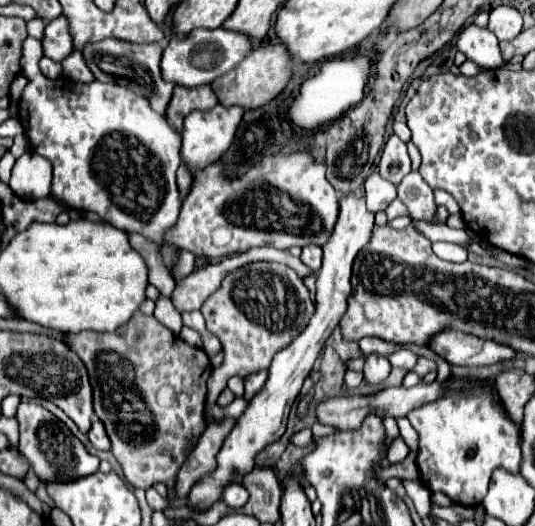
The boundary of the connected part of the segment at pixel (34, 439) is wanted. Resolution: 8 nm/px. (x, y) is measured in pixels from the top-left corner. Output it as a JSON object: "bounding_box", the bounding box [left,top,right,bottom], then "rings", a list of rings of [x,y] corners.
{"bounding_box":[17,403,99,483],"rings":[[[21,403],[17,409],[19,421],[19,451],[29,459],[35,475],[41,483],[65,483],[87,477],[99,469],[99,459],[85,451],[83,443],[59,421],[53,413],[35,403]]]}

